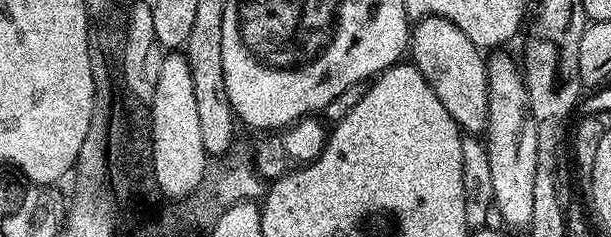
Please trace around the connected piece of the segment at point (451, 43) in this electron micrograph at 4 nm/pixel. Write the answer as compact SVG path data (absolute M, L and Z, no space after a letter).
M428 16L416 21L411 28L411 63L417 67L419 74L423 74L427 86L435 90L435 98L443 102L443 110L451 114L458 128L467 134L484 133L487 122L487 70L485 69L487 60L482 49L476 48L471 38L467 38L467 34L459 30L459 26L455 26L450 20L441 16Z

